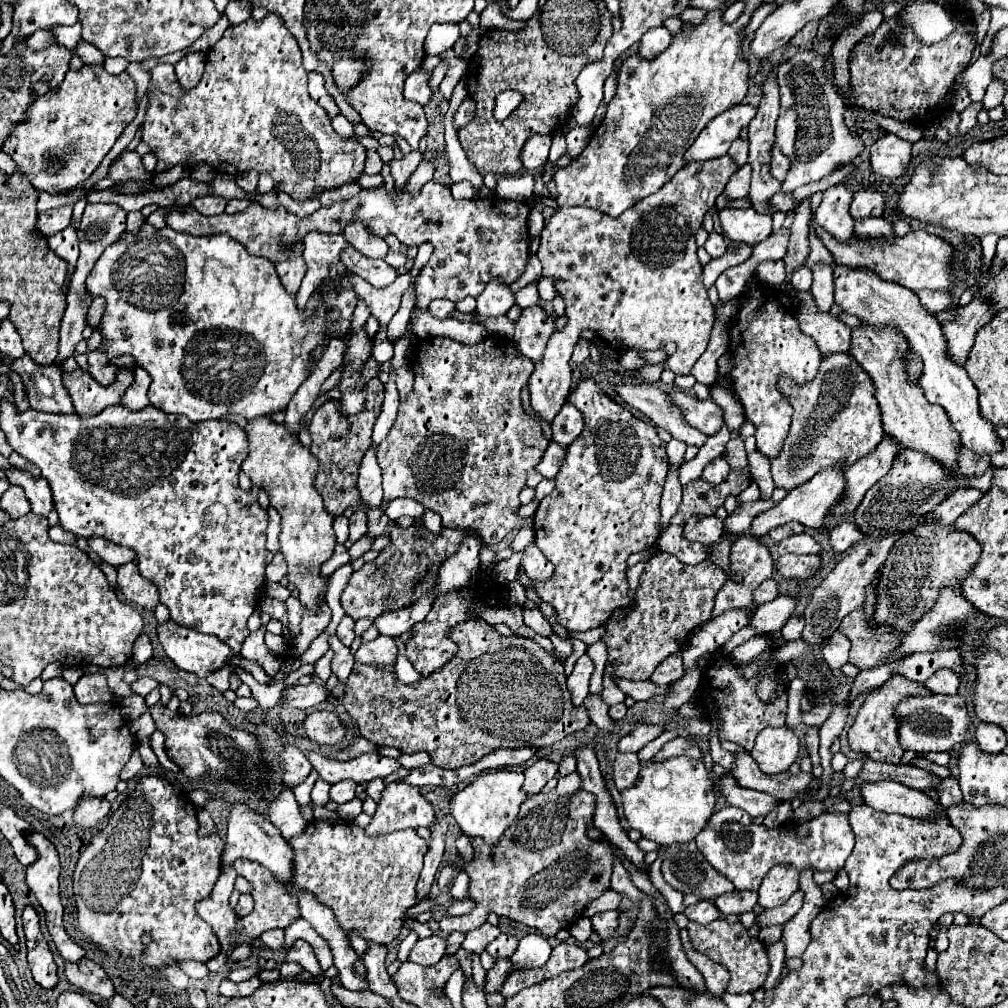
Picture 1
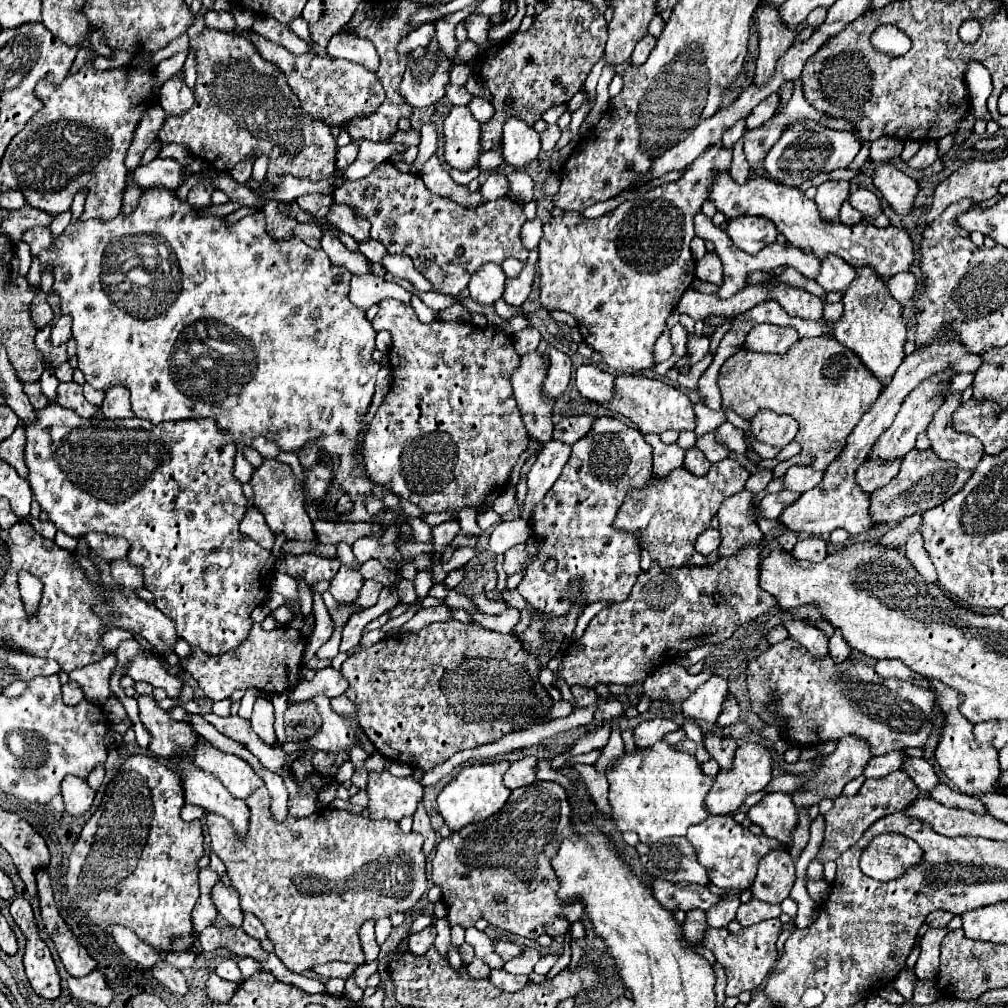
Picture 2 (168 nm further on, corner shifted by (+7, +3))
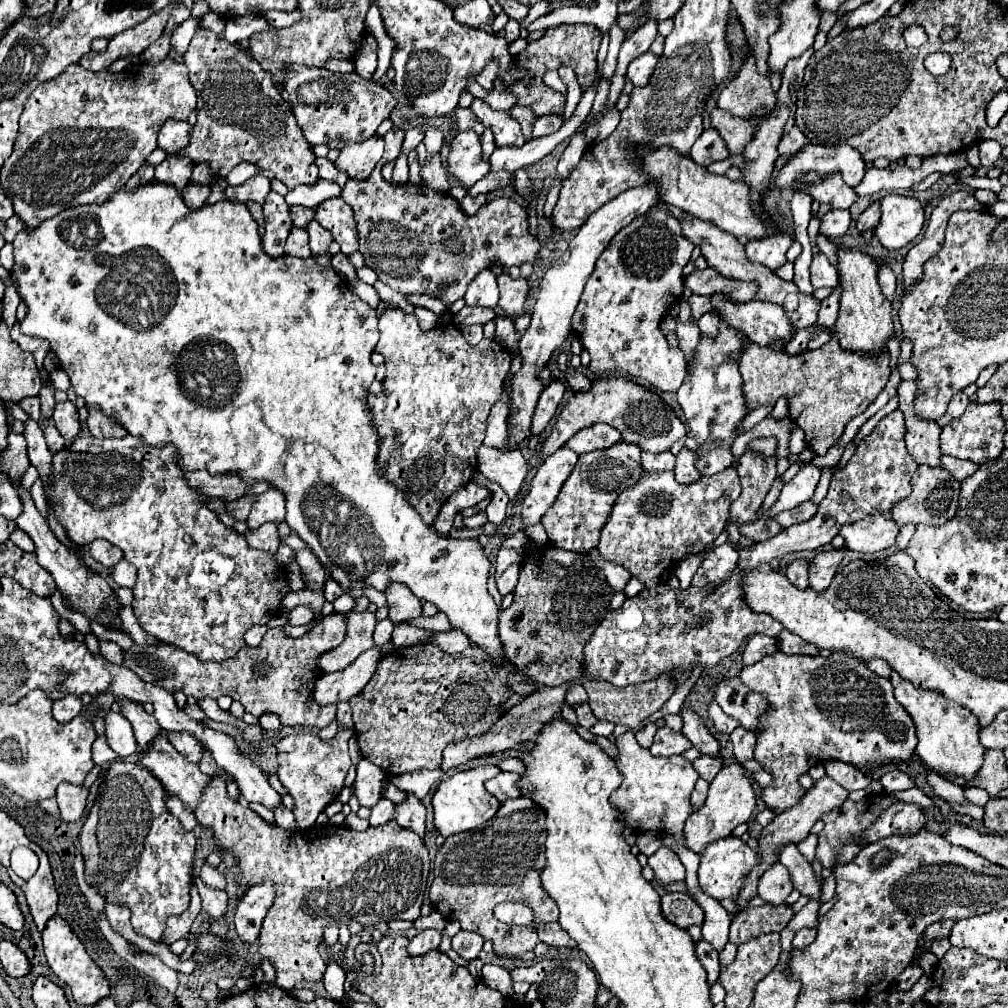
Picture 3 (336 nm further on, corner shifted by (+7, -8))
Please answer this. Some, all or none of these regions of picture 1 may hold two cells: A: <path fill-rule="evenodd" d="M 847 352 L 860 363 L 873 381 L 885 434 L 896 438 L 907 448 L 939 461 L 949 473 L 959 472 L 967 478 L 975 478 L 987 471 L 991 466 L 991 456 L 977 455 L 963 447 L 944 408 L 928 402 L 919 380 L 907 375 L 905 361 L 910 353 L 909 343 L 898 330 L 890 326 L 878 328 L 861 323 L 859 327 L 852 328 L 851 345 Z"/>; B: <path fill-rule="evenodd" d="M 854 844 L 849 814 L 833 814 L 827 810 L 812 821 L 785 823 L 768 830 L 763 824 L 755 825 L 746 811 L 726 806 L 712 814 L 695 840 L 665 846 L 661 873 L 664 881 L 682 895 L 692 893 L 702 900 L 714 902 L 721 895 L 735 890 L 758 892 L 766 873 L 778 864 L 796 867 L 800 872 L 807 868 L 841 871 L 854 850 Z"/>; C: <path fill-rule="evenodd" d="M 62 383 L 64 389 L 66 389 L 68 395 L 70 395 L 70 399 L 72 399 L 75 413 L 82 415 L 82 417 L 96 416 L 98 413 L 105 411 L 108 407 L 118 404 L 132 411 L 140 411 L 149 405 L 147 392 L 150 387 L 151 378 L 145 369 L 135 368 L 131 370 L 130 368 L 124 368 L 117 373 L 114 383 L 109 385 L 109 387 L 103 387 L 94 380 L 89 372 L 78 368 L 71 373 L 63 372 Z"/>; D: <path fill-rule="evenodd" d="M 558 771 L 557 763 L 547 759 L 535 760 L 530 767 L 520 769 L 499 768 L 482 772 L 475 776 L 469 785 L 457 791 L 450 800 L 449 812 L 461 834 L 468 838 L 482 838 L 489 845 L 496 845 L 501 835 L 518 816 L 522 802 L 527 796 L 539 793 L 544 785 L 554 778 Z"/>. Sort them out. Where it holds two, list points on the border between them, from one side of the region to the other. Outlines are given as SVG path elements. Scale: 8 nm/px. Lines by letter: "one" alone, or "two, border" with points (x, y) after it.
A: two, border (959, 442), (956, 445), (957, 471)
B: two, border (695, 840), (695, 845), (701, 854), (735, 889)
C: two, border (133, 370), (132, 380), (120, 395), (119, 403)
D: two, border (522, 768), (523, 780), (521, 788), (527, 795)

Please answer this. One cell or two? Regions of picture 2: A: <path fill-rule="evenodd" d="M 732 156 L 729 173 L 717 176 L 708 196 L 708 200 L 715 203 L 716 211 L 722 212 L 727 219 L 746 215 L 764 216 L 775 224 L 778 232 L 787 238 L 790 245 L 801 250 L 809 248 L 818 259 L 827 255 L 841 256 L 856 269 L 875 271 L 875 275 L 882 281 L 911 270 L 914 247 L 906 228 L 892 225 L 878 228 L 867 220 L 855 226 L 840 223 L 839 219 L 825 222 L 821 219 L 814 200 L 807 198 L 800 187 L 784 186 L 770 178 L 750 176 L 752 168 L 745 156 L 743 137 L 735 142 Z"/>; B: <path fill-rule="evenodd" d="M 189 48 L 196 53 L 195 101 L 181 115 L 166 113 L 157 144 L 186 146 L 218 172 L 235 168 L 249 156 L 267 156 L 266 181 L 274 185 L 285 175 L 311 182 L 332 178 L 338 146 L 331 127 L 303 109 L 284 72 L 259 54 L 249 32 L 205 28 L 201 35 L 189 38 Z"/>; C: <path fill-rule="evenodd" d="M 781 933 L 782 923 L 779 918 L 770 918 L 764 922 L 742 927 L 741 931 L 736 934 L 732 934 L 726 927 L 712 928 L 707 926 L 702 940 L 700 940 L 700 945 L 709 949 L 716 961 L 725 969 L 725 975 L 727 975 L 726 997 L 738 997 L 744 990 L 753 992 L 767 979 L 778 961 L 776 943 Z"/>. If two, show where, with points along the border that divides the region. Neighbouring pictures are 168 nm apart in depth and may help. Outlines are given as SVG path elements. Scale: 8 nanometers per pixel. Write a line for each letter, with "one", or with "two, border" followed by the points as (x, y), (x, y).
A: two, border (728, 173), (741, 184), (745, 183), (750, 176)
B: one
C: one

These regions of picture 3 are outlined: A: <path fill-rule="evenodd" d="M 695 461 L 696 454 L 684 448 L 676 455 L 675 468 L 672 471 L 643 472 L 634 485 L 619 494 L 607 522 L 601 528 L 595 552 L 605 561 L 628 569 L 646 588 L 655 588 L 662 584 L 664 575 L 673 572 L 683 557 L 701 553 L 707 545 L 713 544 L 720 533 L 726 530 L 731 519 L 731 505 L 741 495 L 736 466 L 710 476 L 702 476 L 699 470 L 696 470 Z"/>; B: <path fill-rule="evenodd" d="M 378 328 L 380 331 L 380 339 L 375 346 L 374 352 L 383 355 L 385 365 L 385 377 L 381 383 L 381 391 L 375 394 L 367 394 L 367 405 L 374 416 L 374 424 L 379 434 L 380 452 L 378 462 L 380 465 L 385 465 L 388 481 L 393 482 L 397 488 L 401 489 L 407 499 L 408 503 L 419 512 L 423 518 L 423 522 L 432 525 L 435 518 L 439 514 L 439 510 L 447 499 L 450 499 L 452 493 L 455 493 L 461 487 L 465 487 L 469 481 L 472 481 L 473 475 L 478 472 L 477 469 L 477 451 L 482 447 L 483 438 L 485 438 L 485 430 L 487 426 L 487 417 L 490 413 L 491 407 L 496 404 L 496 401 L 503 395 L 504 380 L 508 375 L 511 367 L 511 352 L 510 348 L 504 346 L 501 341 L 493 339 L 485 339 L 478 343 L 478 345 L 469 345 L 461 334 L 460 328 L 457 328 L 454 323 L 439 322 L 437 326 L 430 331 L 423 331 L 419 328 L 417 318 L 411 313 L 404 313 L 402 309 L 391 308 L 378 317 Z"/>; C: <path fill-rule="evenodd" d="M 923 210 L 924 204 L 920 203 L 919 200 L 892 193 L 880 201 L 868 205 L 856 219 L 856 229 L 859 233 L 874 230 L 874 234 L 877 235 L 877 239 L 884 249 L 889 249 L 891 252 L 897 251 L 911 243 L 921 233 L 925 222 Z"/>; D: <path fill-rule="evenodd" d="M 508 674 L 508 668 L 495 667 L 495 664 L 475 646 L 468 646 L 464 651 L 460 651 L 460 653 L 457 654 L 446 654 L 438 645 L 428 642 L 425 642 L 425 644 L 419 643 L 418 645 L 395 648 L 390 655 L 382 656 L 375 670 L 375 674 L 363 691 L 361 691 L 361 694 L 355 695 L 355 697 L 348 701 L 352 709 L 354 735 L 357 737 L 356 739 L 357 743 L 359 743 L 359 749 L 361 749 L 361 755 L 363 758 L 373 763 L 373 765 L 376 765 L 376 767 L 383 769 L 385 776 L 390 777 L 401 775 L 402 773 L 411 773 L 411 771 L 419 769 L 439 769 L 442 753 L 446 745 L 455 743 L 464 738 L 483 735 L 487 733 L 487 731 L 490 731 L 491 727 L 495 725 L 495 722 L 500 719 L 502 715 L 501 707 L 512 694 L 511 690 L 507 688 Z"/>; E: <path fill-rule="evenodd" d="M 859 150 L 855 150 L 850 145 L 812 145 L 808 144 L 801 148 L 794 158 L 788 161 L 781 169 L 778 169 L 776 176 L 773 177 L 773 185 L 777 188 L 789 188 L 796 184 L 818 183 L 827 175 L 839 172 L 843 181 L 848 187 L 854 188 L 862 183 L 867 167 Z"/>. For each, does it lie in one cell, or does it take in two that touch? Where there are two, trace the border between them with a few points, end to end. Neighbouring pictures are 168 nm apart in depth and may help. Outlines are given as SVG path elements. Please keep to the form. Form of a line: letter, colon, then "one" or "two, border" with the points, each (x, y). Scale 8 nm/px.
A: two, border (672, 471), (673, 476), (684, 484), (702, 476)
B: one
C: two, border (880, 201), (880, 221), (874, 229)
D: one
E: one

